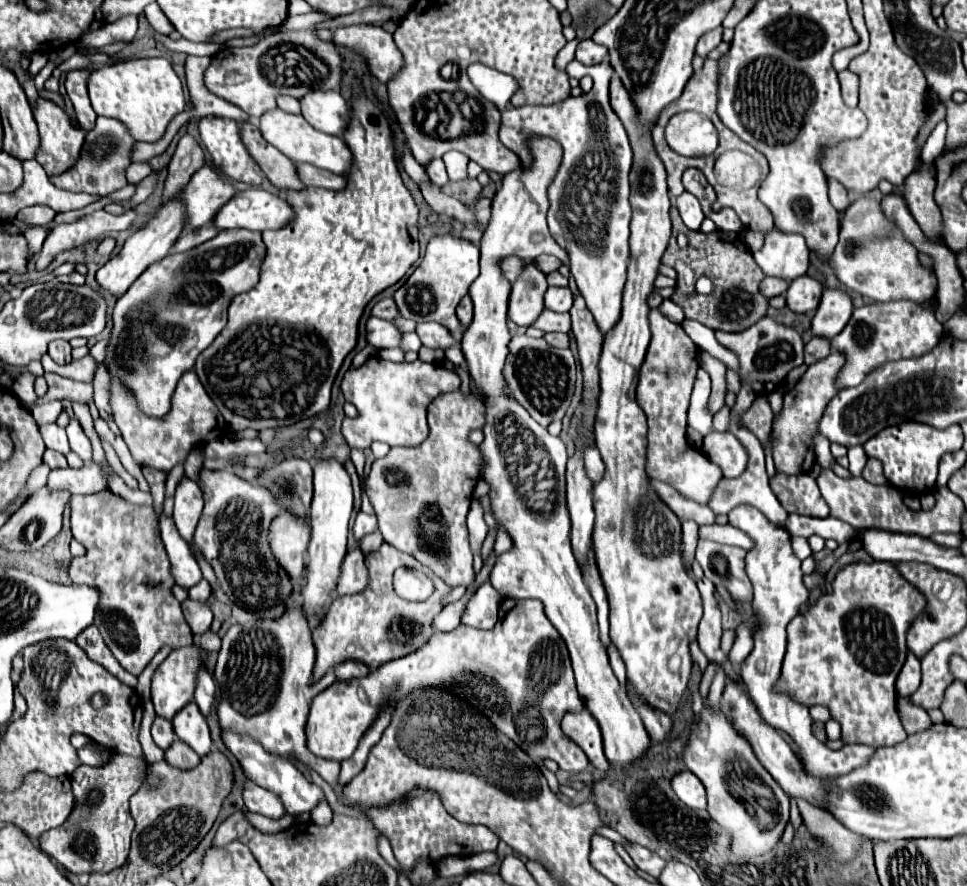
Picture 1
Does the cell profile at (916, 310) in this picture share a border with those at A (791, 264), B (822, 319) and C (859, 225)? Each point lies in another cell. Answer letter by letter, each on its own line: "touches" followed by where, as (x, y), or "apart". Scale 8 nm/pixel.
A: apart
B: touches (845, 326)
C: touches (898, 299)

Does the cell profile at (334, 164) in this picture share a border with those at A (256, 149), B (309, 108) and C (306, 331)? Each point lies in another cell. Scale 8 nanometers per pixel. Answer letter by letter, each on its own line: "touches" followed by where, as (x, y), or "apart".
A: touches (274, 145)
B: touches (319, 130)
C: touches (352, 155)

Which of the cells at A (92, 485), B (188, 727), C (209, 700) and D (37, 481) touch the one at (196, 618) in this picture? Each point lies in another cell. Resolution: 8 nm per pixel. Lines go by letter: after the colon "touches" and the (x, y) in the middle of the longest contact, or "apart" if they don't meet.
A: apart
B: apart
C: apart
D: apart

